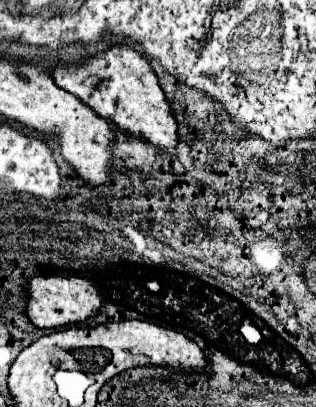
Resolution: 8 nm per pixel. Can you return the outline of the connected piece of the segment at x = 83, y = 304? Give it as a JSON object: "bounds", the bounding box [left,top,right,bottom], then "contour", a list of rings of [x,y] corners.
{"bounds":[26,276,104,328],"contour":[[[36,276],[30,280],[28,288],[28,308],[26,314],[30,322],[38,328],[62,328],[70,324],[80,324],[100,314],[104,300],[100,300],[100,288],[88,278],[80,276]]]}

